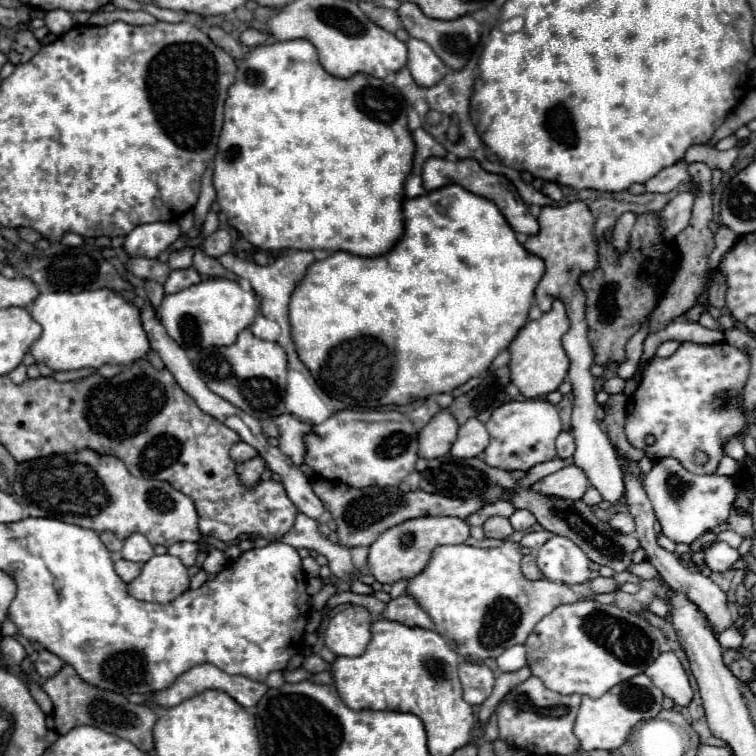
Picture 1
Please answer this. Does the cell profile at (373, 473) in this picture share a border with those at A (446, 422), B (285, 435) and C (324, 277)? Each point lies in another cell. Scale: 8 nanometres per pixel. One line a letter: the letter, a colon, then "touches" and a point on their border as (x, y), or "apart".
A: touches (418, 446)
B: touches (305, 444)
C: touches (361, 409)

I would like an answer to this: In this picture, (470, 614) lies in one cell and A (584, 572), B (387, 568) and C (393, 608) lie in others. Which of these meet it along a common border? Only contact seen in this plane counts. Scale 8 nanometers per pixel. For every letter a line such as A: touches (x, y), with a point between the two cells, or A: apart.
A: touches (557, 581)
B: touches (431, 554)
C: touches (423, 608)

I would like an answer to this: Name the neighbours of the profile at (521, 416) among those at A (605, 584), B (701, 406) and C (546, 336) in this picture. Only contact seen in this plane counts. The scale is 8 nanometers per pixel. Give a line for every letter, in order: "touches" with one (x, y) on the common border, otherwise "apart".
A: apart
B: apart
C: touches (534, 398)

